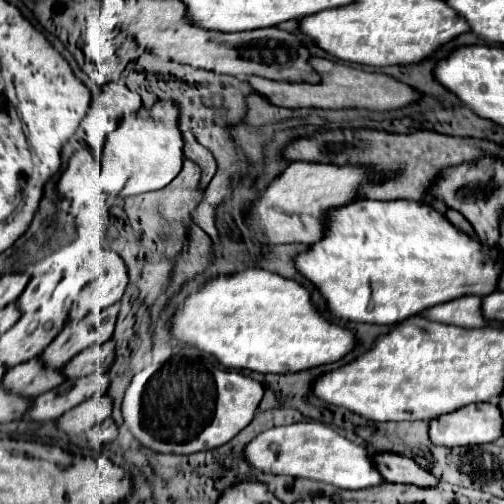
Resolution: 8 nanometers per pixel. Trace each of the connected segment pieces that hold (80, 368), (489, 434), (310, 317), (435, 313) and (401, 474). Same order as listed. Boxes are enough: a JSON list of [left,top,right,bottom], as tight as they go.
[[65,340,115,378],[429,404,503,446],[171,268,349,374],[423,296,495,328],[375,454,439,488]]

